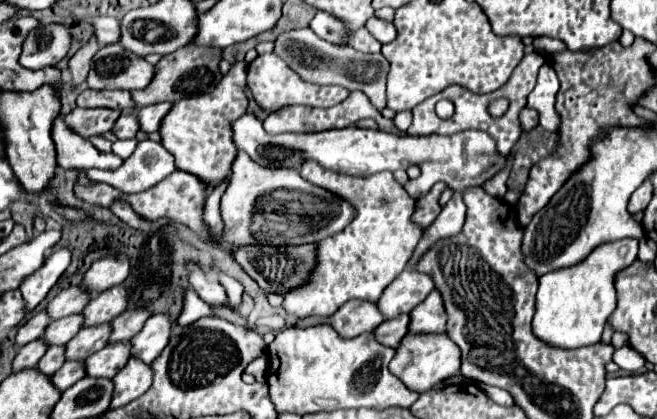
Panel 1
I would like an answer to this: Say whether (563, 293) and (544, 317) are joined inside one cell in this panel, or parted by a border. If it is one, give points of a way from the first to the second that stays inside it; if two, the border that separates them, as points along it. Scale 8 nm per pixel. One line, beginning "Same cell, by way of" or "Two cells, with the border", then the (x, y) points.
Same cell, by way of (553, 305)

